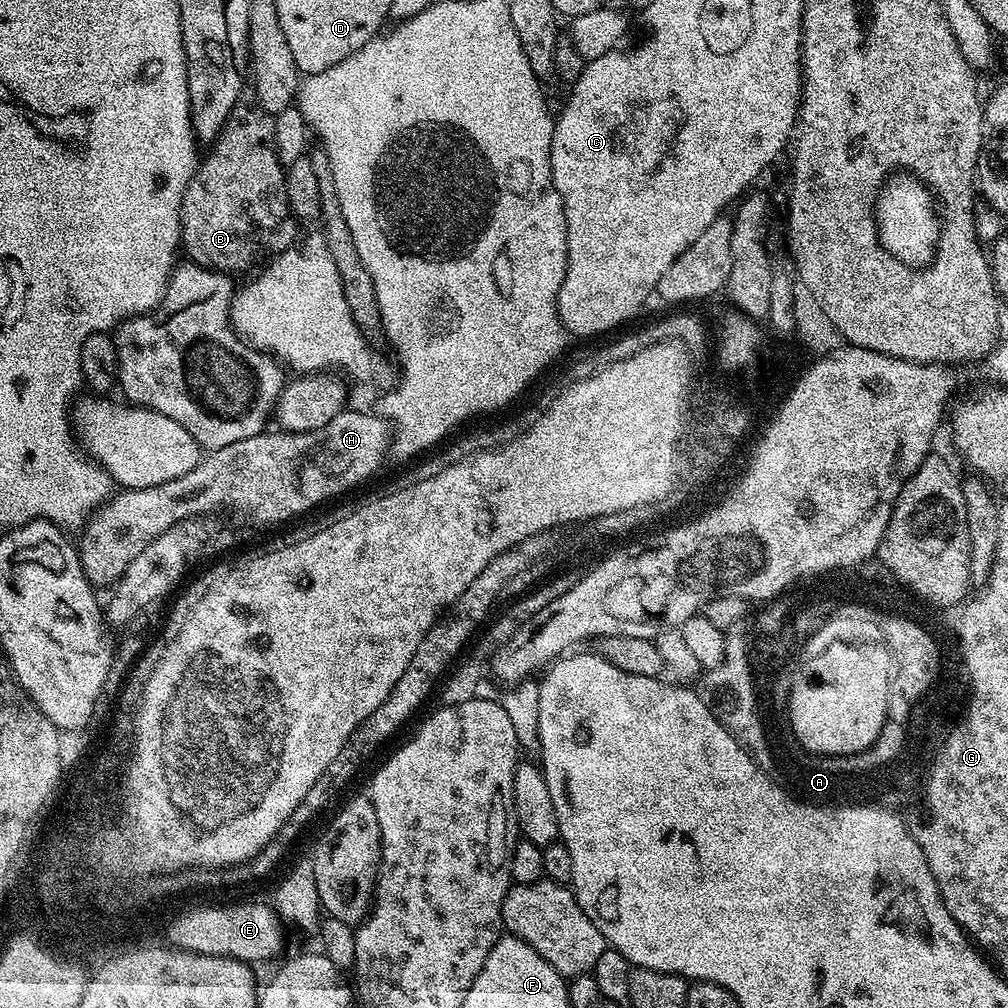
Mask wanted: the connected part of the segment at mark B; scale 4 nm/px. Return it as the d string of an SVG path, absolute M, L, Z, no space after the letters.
M241 91L240 100L230 110L215 140L211 141L208 157L199 161L196 174L186 186L180 203L180 238L187 259L204 268L225 274L237 274L255 266L259 260L267 261L297 243L298 220L289 211L285 165L280 163L274 142L273 113L256 102L255 91Z

